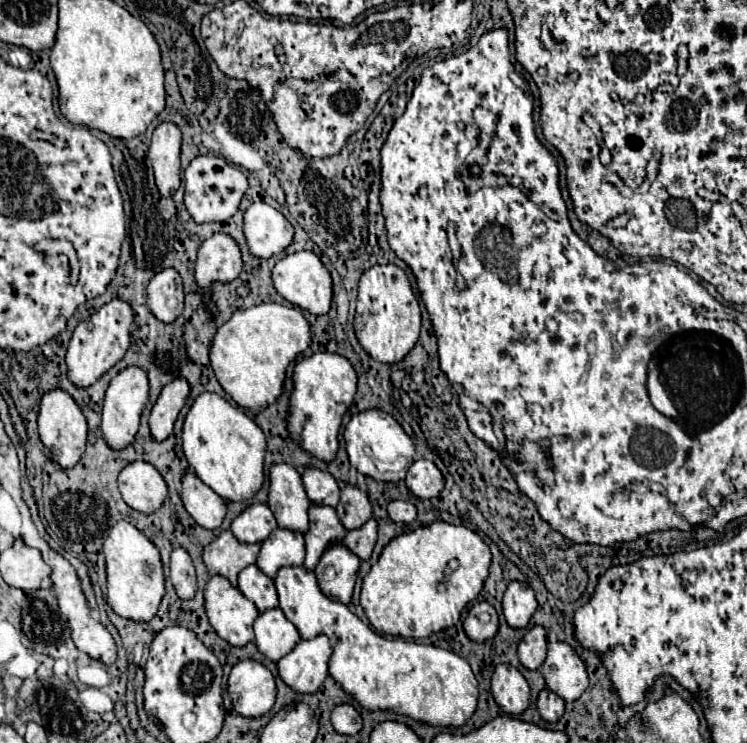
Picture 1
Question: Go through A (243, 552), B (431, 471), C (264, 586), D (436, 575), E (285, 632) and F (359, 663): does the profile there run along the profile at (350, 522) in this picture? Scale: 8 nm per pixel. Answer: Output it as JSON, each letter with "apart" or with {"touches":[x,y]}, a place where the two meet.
{"A":"apart","B":"apart","C":"apart","D":"apart","E":"apart","F":"apart"}

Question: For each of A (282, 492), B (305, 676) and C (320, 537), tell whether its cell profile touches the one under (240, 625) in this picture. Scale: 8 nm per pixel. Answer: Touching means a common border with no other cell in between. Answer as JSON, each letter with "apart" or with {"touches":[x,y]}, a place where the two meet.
{"A":"apart","B":"apart","C":"apart"}

